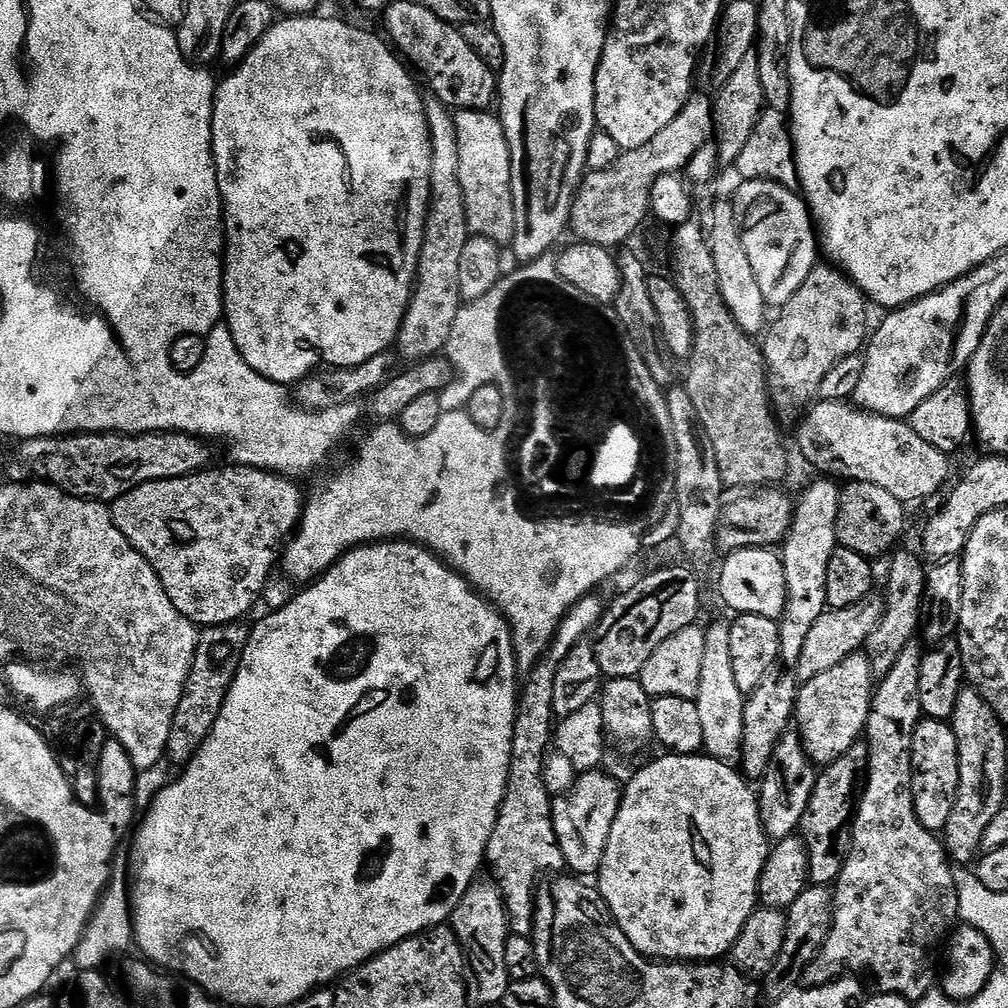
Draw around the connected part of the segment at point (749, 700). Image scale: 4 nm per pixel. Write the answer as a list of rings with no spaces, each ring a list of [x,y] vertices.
[[[772,667],[762,678],[760,685],[753,692],[747,693],[744,702],[744,725],[742,726],[742,744],[738,764],[743,775],[752,782],[764,779],[764,771],[770,762],[770,754],[778,738],[789,731],[794,720],[798,681],[795,675],[788,673],[787,676],[779,670],[779,667]]]

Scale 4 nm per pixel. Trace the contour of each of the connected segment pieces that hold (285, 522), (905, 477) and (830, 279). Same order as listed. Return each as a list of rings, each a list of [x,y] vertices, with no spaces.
[[[243,466],[216,467],[189,476],[146,482],[110,504],[118,530],[150,562],[166,594],[170,594],[170,602],[197,626],[234,624],[245,619],[243,616],[255,606],[260,591],[267,586],[272,567],[277,567],[282,545],[295,533],[306,503],[306,492],[296,485],[299,483],[279,472]]]
[[[820,400],[813,403],[799,420],[796,448],[804,455],[805,462],[813,464],[820,471],[817,473],[825,477],[835,478],[840,482],[870,482],[870,486],[882,486],[882,490],[887,490],[894,494],[894,498],[905,502],[928,499],[948,478],[948,470],[952,466],[948,461],[951,460],[949,453],[930,446],[930,442],[925,442],[923,438],[918,438],[911,423],[904,420],[866,412],[863,408],[857,408],[855,404],[842,400]]]
[[[817,262],[810,270],[806,282],[798,286],[794,298],[790,298],[790,302],[779,305],[777,312],[780,313],[777,314],[776,321],[774,316],[763,333],[762,351],[770,403],[781,417],[782,415],[795,417],[801,410],[807,409],[817,399],[822,378],[826,378],[826,374],[834,366],[838,366],[842,358],[857,355],[865,347],[870,336],[868,308],[870,309],[870,301],[864,291],[831,262]]]

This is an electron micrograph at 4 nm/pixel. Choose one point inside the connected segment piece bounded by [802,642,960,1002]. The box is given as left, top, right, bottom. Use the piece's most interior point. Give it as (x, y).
(894, 904)

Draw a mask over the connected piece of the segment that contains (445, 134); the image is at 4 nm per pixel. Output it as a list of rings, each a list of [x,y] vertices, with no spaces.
[[[425,99],[424,114],[428,123],[428,133],[432,139],[432,165],[430,166],[430,198],[428,217],[424,227],[424,241],[420,251],[420,265],[416,268],[416,282],[412,289],[412,299],[400,332],[396,335],[395,351],[400,351],[404,362],[427,360],[437,355],[445,347],[450,334],[451,323],[462,307],[458,290],[458,265],[462,249],[470,235],[466,222],[464,191],[458,182],[458,138],[453,113],[441,100]]]

